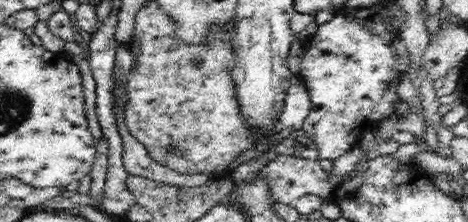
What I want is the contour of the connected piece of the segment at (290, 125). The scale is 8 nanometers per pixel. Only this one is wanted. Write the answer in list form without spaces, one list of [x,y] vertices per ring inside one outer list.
[[[293,75],[293,85],[287,94],[283,111],[279,116],[278,130],[302,130],[311,109],[310,97],[299,75]]]

